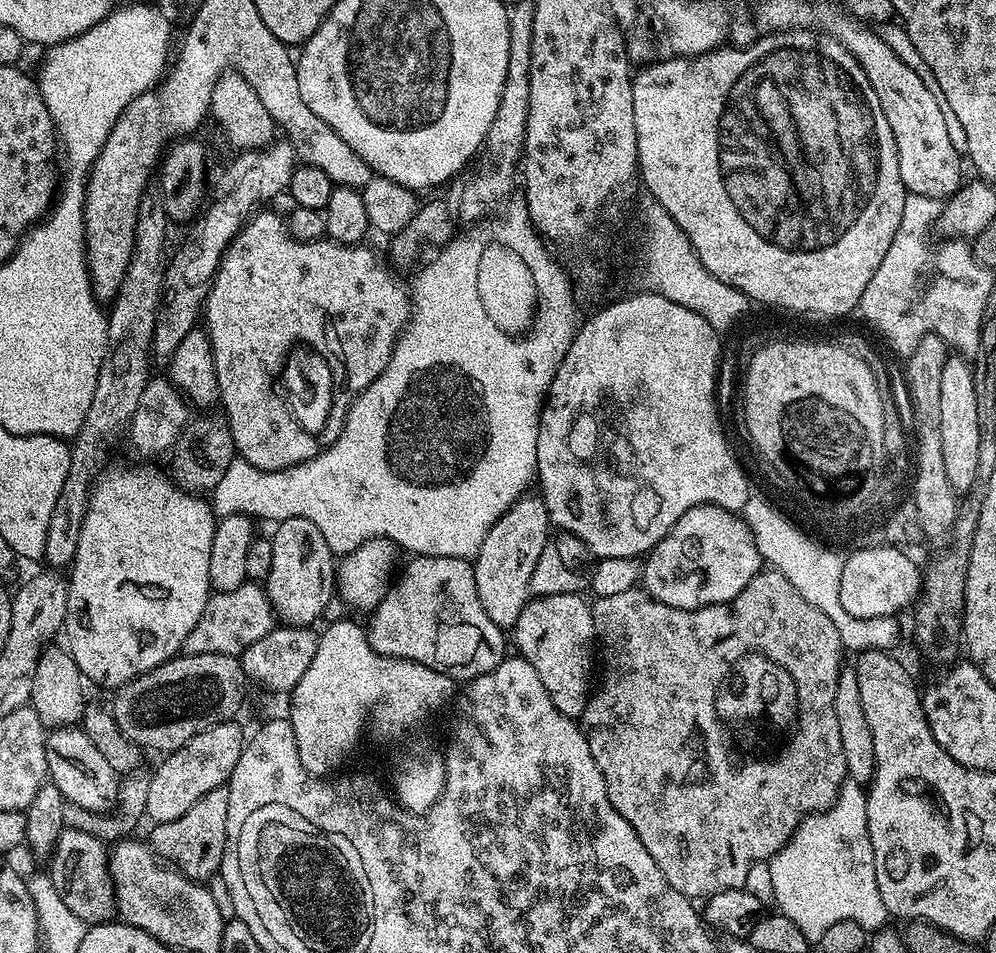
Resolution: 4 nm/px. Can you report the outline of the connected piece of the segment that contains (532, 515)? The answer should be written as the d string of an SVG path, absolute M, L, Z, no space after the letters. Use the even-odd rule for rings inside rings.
M525 494L505 510L502 518L498 518L498 522L494 522L486 534L472 568L482 609L486 610L487 617L498 628L515 629L518 614L522 614L527 606L530 599L530 574L534 574L534 566L538 566L542 550L550 542L548 532L548 511L543 499L536 494Z

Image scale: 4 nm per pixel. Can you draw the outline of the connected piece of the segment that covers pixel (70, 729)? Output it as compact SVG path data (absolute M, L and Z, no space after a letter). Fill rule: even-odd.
M67 726L48 732L48 771L51 783L61 790L67 803L95 812L108 812L117 807L122 796L122 780L106 762L102 750L80 726Z

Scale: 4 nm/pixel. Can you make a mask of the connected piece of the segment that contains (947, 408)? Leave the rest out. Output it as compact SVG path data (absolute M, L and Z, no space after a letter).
M959 354L949 355L942 370L942 458L946 465L946 478L950 478L950 486L957 494L970 490L977 473L978 417L972 374L969 361Z

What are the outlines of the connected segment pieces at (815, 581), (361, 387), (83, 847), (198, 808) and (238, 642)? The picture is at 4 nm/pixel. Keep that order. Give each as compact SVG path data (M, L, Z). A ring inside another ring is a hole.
M749 495L746 506L742 510L744 521L752 532L754 542L760 551L761 561L768 560L773 569L781 572L810 602L810 606L818 606L834 627L838 629L838 638L842 638L845 649L849 653L859 654L866 650L878 650L879 652L892 652L900 644L900 624L896 616L875 616L874 618L858 618L846 611L842 606L842 594L840 583L842 582L842 566L845 562L843 555L839 556L832 548L824 544L815 544L804 532L799 532L785 517L783 511L772 511L767 499L762 495Z
M257 211L252 219L245 224L244 230L236 235L234 242L228 247L228 253L224 255L224 261L220 263L220 273L212 283L212 289L208 295L208 299L204 302L202 320L206 325L206 331L212 343L214 366L216 367L216 381L220 387L219 396L226 396L226 398L218 398L225 412L223 415L226 417L229 430L232 431L237 453L243 459L249 460L255 468L262 468L267 472L273 472L282 468L282 436L286 436L284 432L290 434L290 414L288 414L288 410L284 406L292 406L292 402L290 402L290 398L288 400L284 398L282 402L278 398L272 398L272 394L268 390L268 378L262 378L262 376L270 376L276 370L276 366L280 362L278 358L282 356L280 352L286 348L286 340L290 340L290 338L306 338L308 342L316 344L316 352L324 358L324 366L326 366L328 376L330 376L330 382L332 382L334 410L332 410L330 424L328 424L326 432L322 434L322 444L325 444L325 446L322 446L322 452L325 452L342 434L344 423L348 417L348 411L353 402L356 401L357 396L370 386L370 382L374 382L374 378L378 378L378 374L382 374L382 370L386 370L386 366L390 362L392 345L396 337L404 331L404 326L410 319L410 288L409 285L406 286L402 281L396 280L395 274L391 272L393 269L387 263L384 265L380 261L380 256L374 249L364 247L360 244L337 244L335 240L329 240L327 238L296 240L292 237L292 232L288 228L288 221L283 215L279 216L276 212Z
M65 828L50 857L53 886L58 890L62 902L66 902L76 917L88 926L109 923L117 915L116 884L112 881L112 871L108 865L109 855L105 841L94 838L94 834Z
M227 787L210 790L182 818L174 818L174 822L153 823L150 847L161 861L179 870L186 878L197 882L208 882L220 871L220 863L224 861L224 851L228 835L228 789Z
M245 582L238 590L213 591L202 610L202 618L194 625L194 630L186 634L183 655L226 654L239 657L258 638L266 638L277 627L276 609L272 607L267 591L259 583Z

